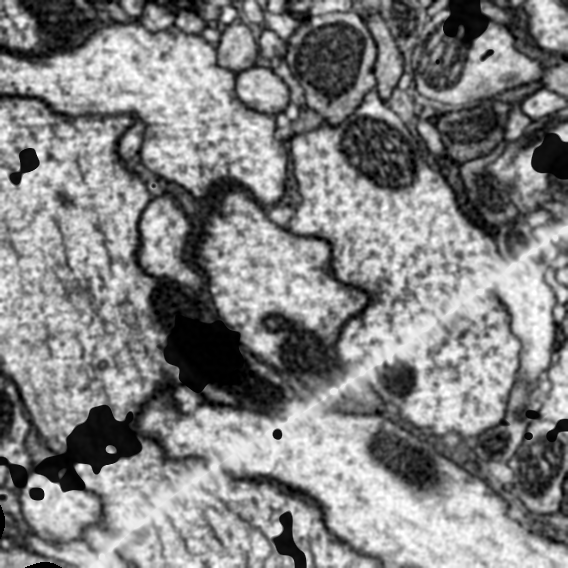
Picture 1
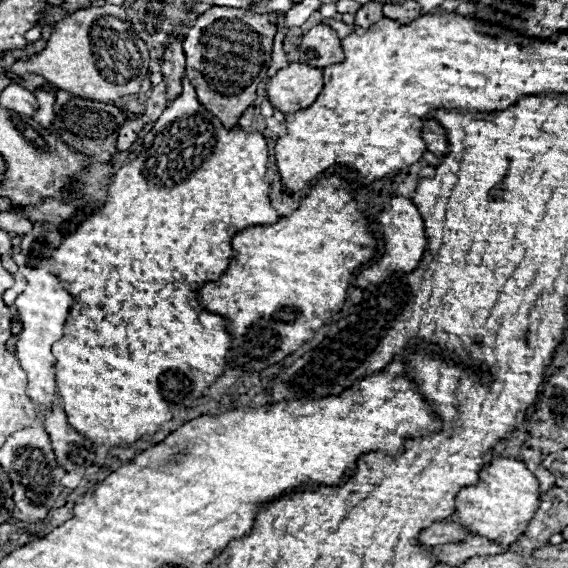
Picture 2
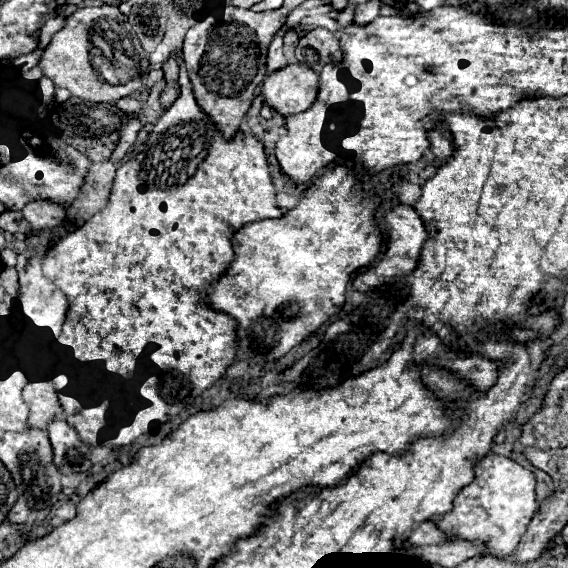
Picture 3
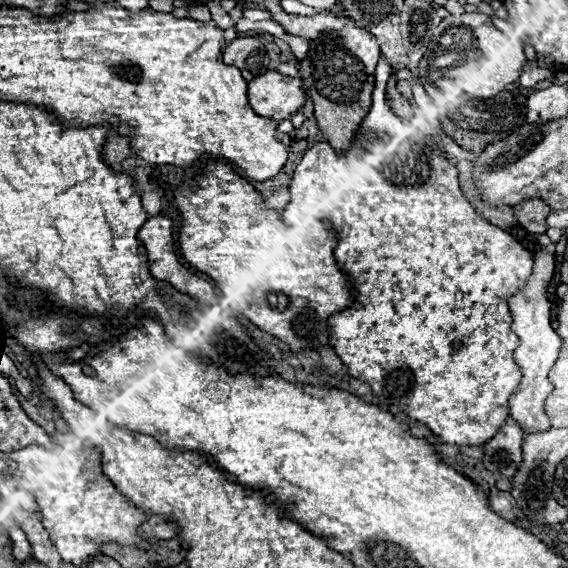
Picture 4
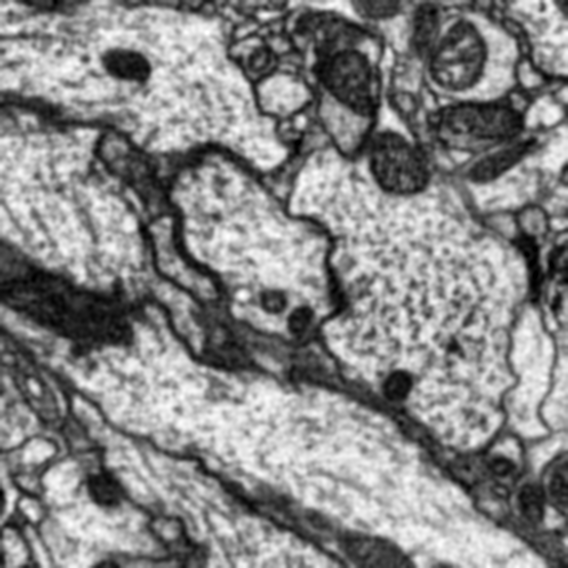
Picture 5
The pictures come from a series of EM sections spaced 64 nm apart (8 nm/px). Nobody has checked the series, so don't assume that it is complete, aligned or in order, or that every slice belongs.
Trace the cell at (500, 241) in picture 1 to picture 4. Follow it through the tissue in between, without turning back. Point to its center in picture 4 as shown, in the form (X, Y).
(539, 347)

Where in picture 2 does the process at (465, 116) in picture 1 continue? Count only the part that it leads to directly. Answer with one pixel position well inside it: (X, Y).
(90, 128)

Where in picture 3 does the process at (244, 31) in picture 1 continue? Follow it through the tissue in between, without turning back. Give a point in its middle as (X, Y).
(319, 47)

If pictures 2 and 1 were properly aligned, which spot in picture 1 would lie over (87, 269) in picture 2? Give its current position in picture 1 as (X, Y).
(476, 277)

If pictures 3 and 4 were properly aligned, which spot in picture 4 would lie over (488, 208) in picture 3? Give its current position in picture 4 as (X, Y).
(75, 212)

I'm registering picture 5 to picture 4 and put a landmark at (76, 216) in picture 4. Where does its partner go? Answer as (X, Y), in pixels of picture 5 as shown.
(80, 212)

